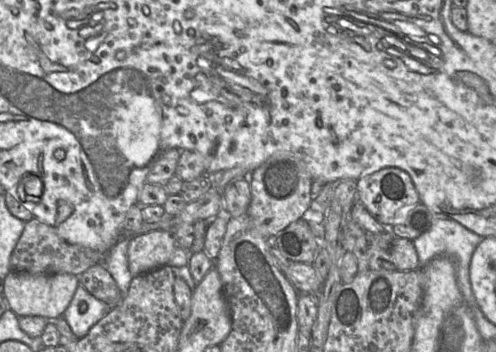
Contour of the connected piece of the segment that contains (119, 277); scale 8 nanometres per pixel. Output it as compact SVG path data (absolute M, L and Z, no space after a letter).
M132 236L121 237L108 251L103 264L115 280L122 296L126 296L133 279L128 266L128 246Z

